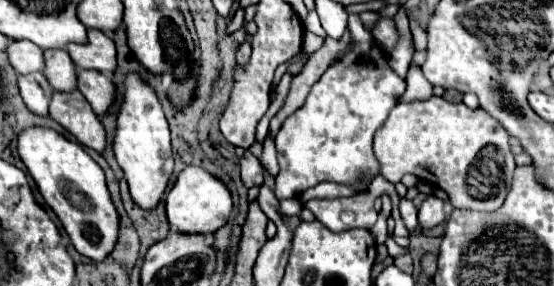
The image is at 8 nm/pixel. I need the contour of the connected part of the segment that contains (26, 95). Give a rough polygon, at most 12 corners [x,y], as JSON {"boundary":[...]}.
{"boundary":[[42,72],[18,76],[20,96],[40,116],[48,116],[52,88]]}

